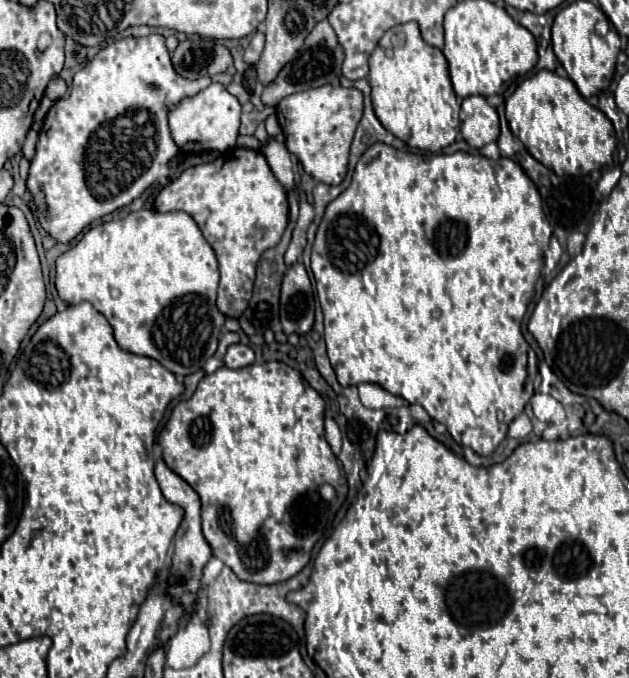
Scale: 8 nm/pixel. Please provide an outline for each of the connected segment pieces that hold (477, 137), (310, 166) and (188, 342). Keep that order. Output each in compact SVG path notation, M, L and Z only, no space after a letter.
M468 96L462 100L460 122L460 132L472 148L482 148L494 142L500 134L498 114L484 96Z
M324 84L322 88L310 88L306 92L296 92L294 96L282 98L276 106L276 114L286 136L286 148L302 162L306 174L324 184L340 184L348 170L348 150L354 138L354 130L362 118L362 92L356 88Z
M144 208L130 212L124 220L112 220L90 228L74 248L56 260L56 290L66 304L80 304L80 300L90 302L112 324L116 342L126 352L150 356L176 376L196 372L196 346L198 370L218 348L218 336L224 326L224 314L216 308L218 264L214 250L198 230L194 218L186 212L160 214Z

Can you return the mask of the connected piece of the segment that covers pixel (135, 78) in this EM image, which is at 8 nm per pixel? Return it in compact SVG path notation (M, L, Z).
M150 34L146 38L122 38L108 44L74 74L68 98L54 102L46 114L26 184L38 207L42 228L58 242L68 244L90 222L130 204L152 182L169 176L169 162L180 148L170 134L168 112L180 100L196 96L212 80L210 76L196 80L182 78L174 70L164 42L164 36Z

